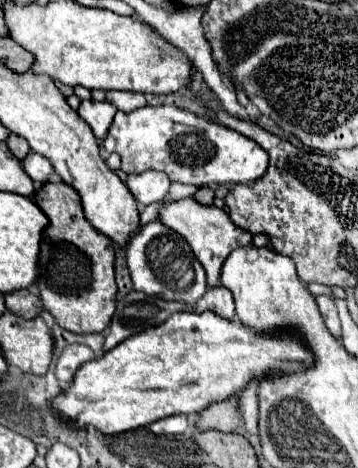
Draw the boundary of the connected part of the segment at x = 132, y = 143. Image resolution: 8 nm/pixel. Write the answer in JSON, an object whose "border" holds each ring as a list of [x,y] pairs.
{"border":[[[144,106],[130,114],[116,112],[102,146],[106,152],[120,154],[126,174],[160,170],[170,180],[192,186],[244,184],[258,180],[268,168],[268,154],[254,140],[176,106]]]}

